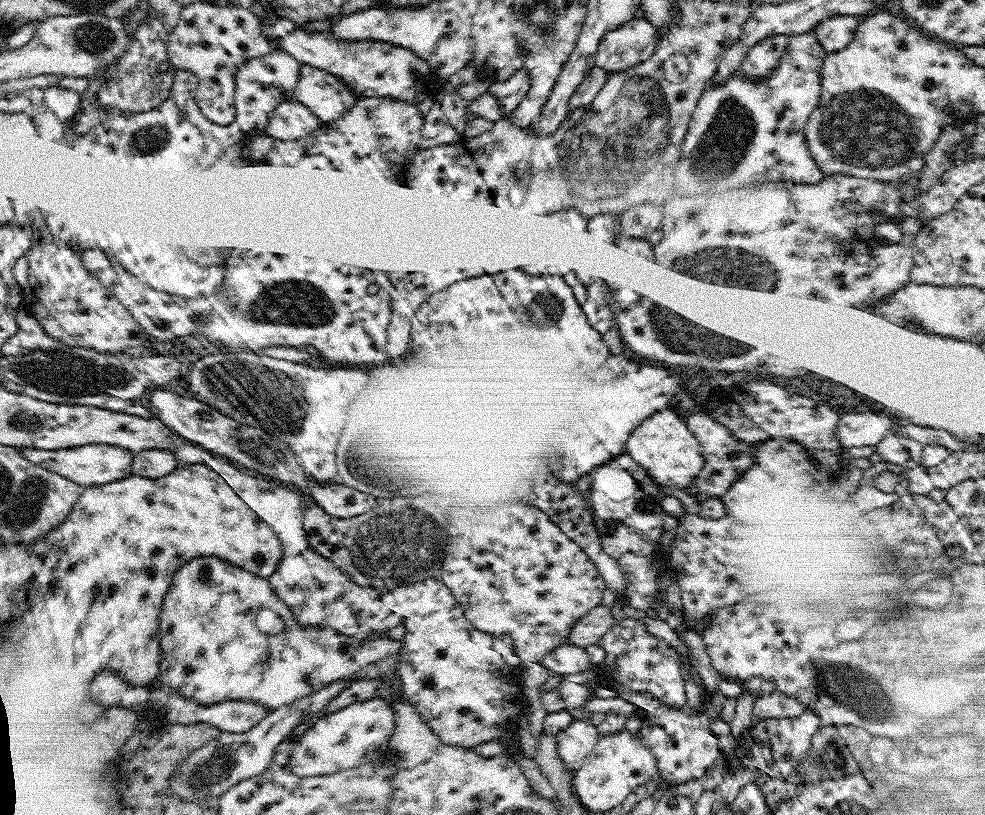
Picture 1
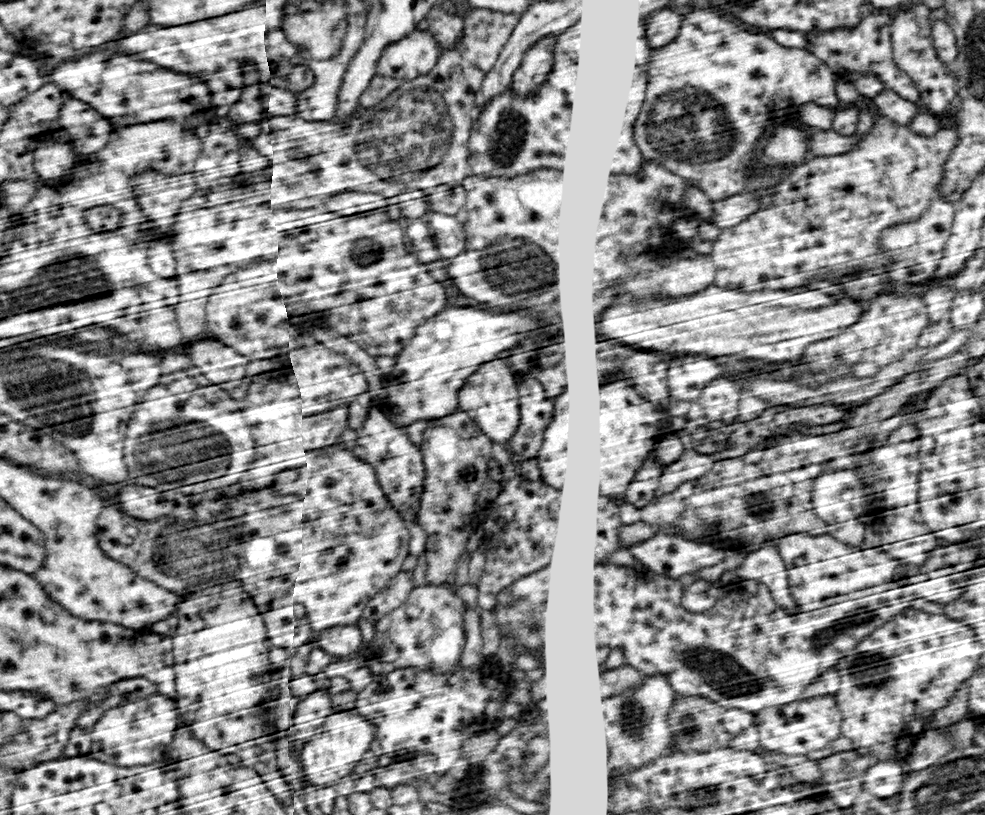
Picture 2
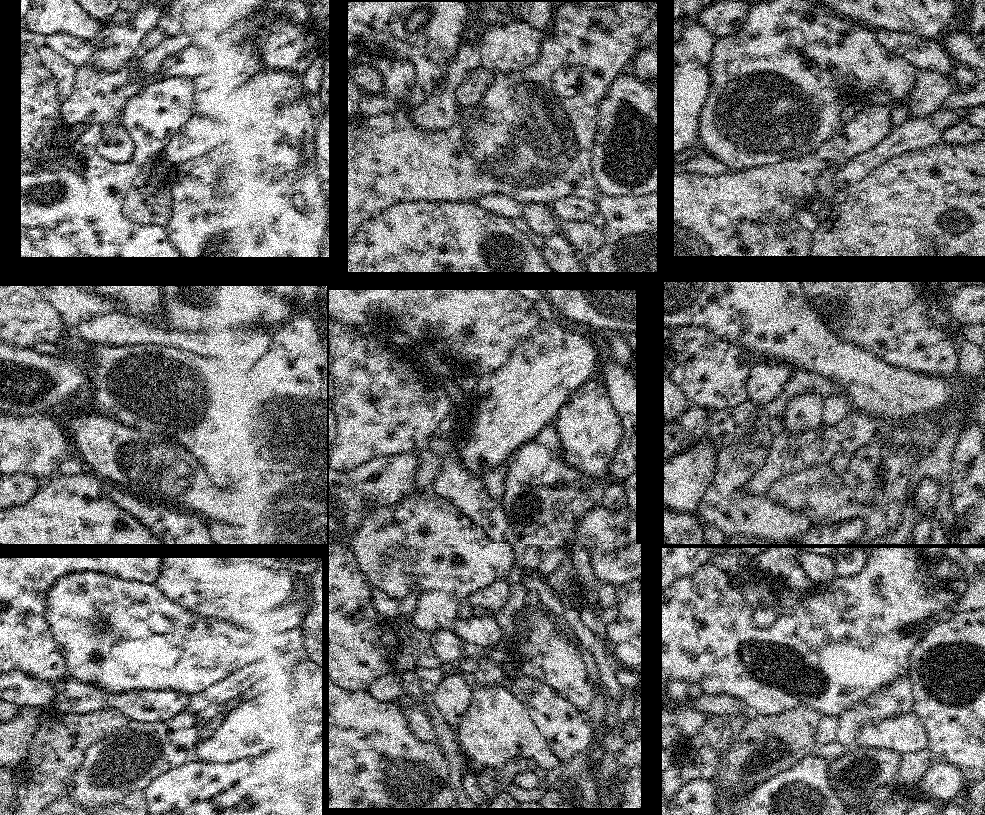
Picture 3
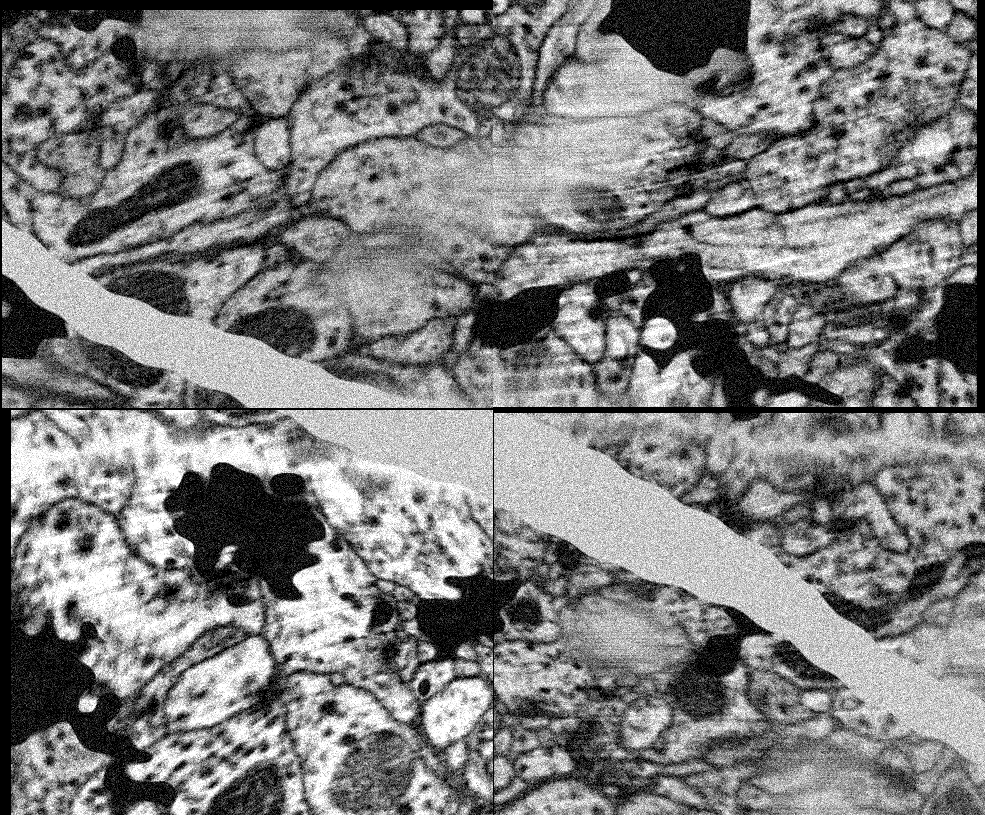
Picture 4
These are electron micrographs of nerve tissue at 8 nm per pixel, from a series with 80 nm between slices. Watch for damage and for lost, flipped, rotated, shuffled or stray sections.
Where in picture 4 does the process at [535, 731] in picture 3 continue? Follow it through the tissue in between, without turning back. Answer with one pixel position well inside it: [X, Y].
[454, 713]

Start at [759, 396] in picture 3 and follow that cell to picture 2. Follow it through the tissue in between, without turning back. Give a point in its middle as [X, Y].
[687, 379]

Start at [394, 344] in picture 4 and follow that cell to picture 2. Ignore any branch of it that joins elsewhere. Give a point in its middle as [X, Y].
[319, 433]

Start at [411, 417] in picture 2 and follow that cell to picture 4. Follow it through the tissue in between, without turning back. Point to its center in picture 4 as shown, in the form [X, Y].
[815, 243]

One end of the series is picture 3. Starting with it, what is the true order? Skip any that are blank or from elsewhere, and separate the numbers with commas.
3, 1, 2, 4

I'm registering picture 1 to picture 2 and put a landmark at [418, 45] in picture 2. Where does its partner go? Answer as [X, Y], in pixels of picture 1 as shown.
[637, 35]

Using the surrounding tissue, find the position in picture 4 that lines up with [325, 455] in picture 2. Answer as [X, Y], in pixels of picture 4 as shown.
[421, 390]

